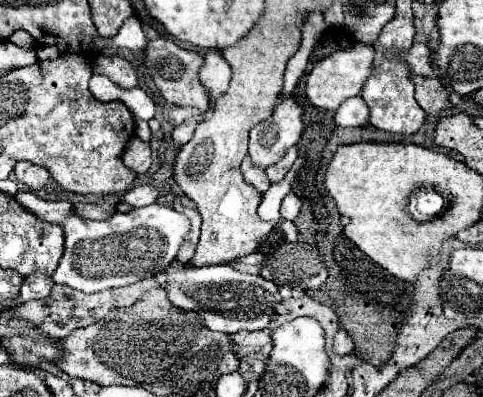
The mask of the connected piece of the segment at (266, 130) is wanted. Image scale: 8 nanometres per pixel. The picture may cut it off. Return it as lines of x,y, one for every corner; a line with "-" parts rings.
280,94
272,116
250,130
248,154
252,162
262,168
276,164
286,154
286,150
300,140
302,130
302,108
294,98

